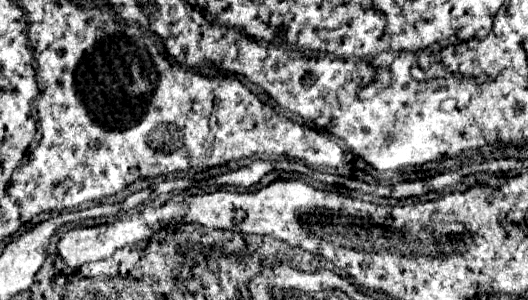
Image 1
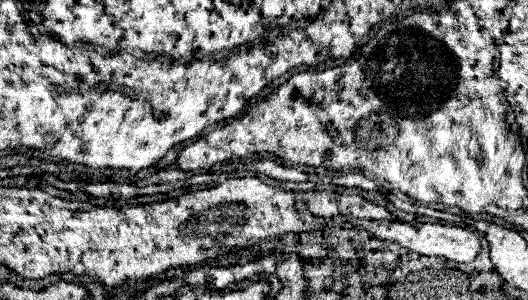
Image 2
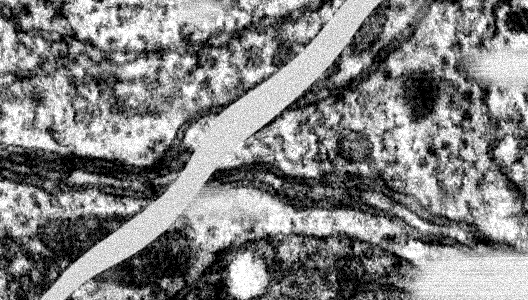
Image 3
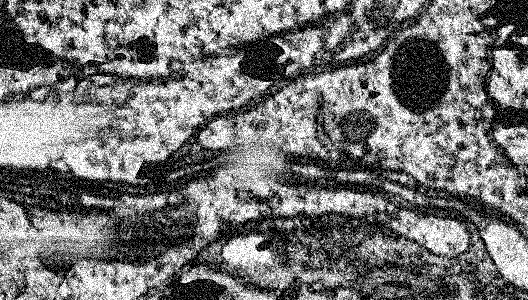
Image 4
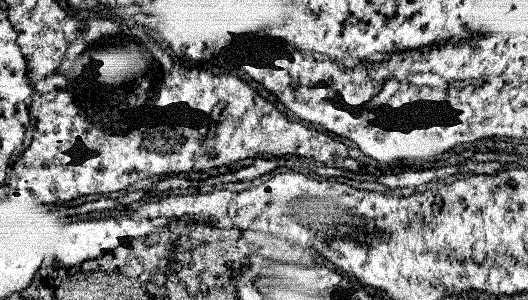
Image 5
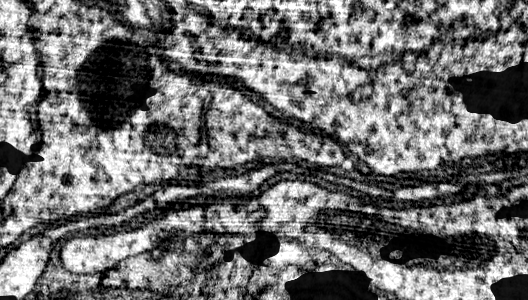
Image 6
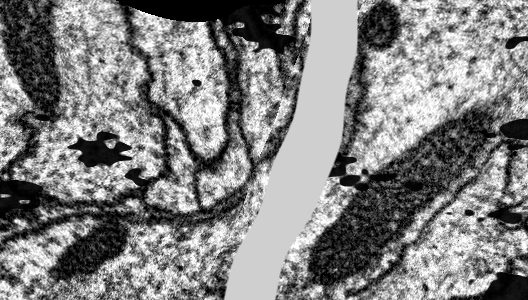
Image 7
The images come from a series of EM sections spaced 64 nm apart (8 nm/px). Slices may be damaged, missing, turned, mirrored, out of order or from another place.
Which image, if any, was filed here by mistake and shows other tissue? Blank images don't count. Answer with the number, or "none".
7

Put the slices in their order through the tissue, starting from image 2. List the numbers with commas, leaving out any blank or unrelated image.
2, 5, 1, 6, 4, 3

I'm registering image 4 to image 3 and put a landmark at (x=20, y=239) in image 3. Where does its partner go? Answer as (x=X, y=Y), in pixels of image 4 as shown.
(x=23, y=258)

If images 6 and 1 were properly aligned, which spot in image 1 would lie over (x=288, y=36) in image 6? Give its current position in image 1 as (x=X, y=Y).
(x=288, y=37)

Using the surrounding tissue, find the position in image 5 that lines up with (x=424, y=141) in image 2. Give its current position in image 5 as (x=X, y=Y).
(x=109, y=150)

